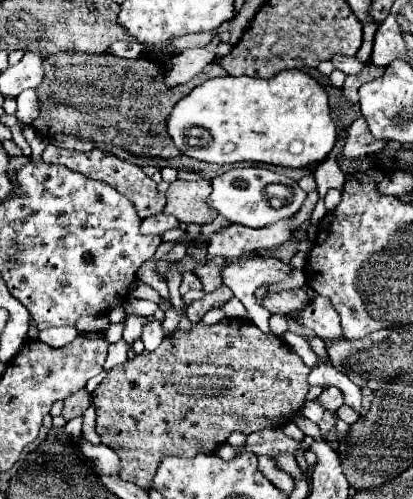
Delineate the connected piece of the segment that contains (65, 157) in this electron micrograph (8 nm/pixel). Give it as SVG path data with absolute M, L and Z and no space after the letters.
M47 145L45 151L43 151L43 161L49 163L49 165L65 165L69 169L75 169L91 179L101 179L103 183L111 185L113 189L117 189L121 195L125 195L133 205L135 205L135 211L139 217L151 217L151 215L157 215L163 211L165 207L165 193L159 193L157 191L157 185L151 177L147 177L143 173L141 167L129 163L129 161L123 161L123 159L117 159L115 155L111 153L105 153L101 149L93 149L93 151L87 151L87 153L77 153L77 151L65 151L65 149L57 149L55 145Z

